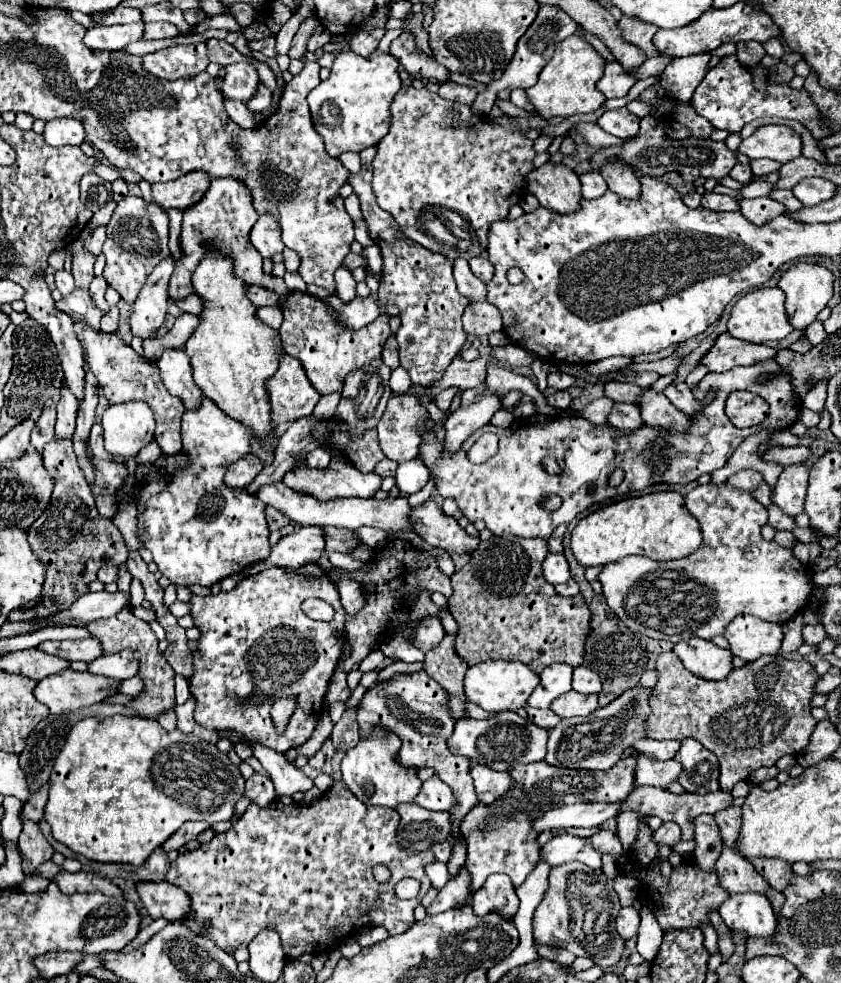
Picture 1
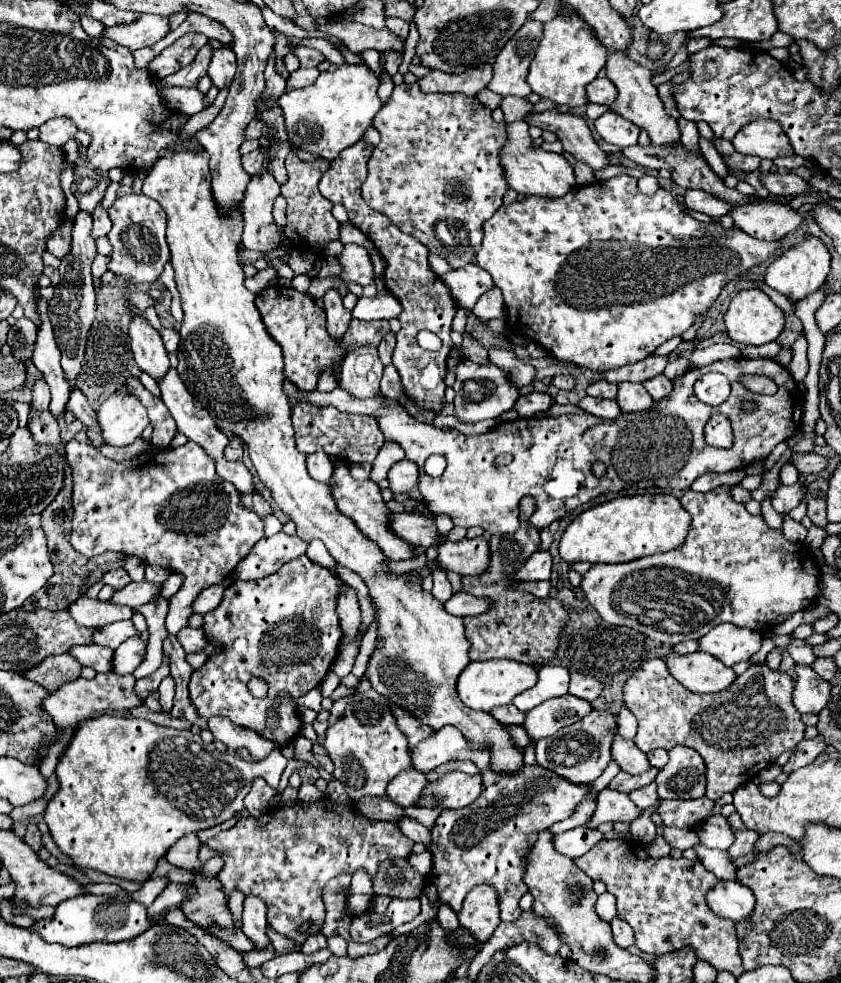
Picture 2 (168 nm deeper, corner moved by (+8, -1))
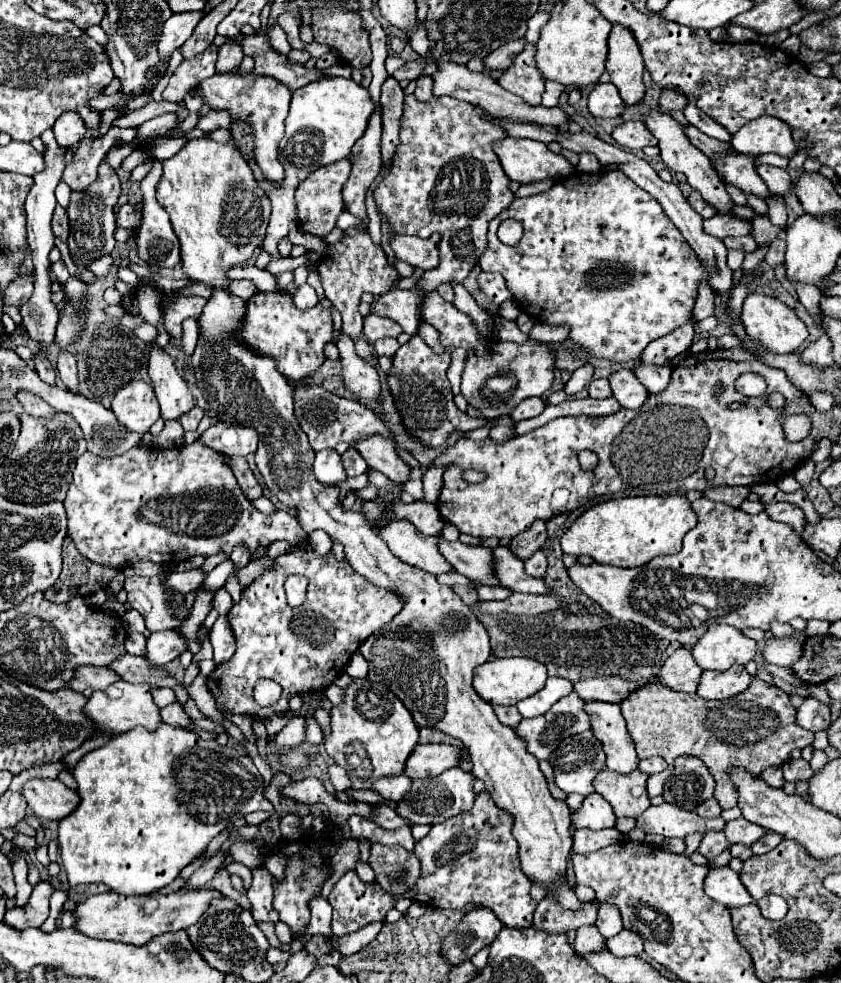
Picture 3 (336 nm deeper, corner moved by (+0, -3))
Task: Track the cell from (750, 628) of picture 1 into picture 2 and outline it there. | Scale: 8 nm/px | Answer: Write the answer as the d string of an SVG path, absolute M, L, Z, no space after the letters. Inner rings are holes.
M720 624L700 638L700 650L716 656L726 666L734 666L736 662L750 662L760 646L760 632L752 632L750 628L740 628L734 624Z

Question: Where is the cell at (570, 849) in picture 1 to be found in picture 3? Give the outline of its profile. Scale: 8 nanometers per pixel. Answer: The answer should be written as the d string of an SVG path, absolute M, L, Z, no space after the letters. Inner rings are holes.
M580 828L574 832L574 850L578 854L596 852L600 848L606 848L610 844L616 844L622 840L622 834L618 830L588 830Z

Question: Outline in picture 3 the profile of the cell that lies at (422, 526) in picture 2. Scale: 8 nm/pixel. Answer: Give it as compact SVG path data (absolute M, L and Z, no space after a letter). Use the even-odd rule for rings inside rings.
M440 538L440 554L454 566L456 572L486 586L502 586L494 576L494 554L492 548L468 546L458 542L448 542Z

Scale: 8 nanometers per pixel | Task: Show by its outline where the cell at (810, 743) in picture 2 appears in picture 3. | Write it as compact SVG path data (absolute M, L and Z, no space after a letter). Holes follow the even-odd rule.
M790 758L790 760L786 760L782 764L782 770L784 770L784 780L792 782L792 784L808 782L812 778L812 768L810 768L810 764L804 758L798 758L798 760Z

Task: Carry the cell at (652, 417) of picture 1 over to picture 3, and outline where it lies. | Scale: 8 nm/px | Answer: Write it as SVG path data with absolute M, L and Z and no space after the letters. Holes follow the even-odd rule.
M622 368L618 372L614 372L610 378L608 378L610 386L612 386L612 396L624 406L624 408L630 408L630 410L636 410L644 404L646 396L648 396L648 390L638 382L638 378L632 374L632 370L628 368Z

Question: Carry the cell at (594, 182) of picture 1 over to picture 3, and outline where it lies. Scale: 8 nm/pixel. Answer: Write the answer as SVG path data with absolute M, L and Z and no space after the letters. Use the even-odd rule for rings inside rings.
M584 152L584 154L580 156L580 162L578 162L576 168L578 168L580 172L598 172L602 166L600 166L600 162L598 162L598 158L596 158L594 154Z

